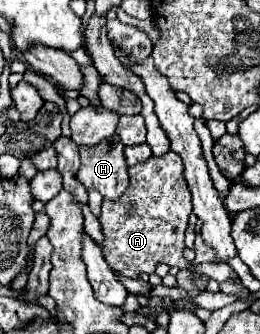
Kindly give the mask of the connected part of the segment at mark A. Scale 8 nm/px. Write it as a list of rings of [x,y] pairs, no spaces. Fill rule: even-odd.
[[[169,150],[165,156],[157,158],[151,156],[145,164],[137,164],[129,168],[129,188],[123,192],[121,198],[115,202],[103,200],[99,222],[105,234],[105,242],[101,244],[105,252],[107,264],[129,278],[137,278],[139,274],[151,274],[155,272],[155,266],[159,262],[165,262],[167,266],[179,266],[179,268],[189,268],[191,262],[185,260],[183,256],[183,240],[185,240],[185,228],[187,228],[187,218],[191,214],[191,196],[189,196],[189,184],[183,174],[183,164],[181,156],[177,156],[173,150]]]

